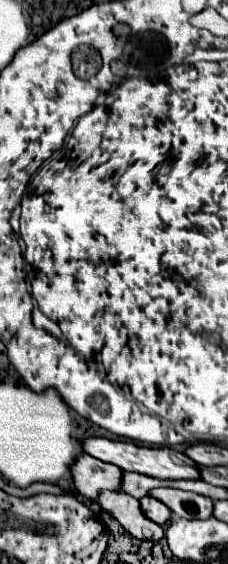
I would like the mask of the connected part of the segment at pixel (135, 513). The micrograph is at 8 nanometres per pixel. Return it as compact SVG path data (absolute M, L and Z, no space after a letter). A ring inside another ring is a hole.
M102 490L96 498L96 502L100 504L102 510L106 510L112 518L116 518L120 522L120 526L130 532L134 538L140 540L148 540L148 538L164 538L164 530L162 526L154 524L152 520L148 520L136 498L132 498L130 494L124 492L108 492Z

